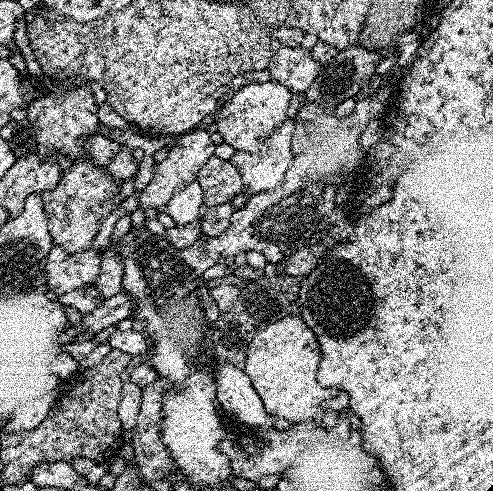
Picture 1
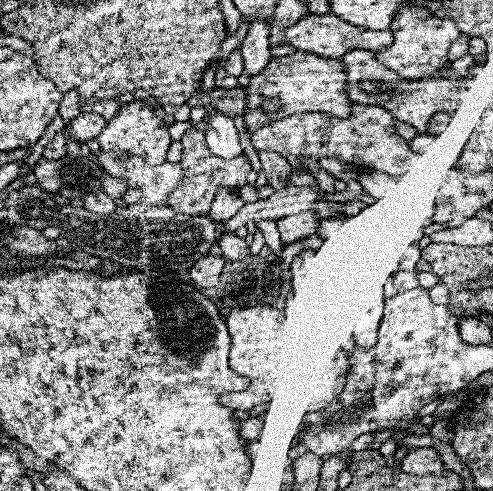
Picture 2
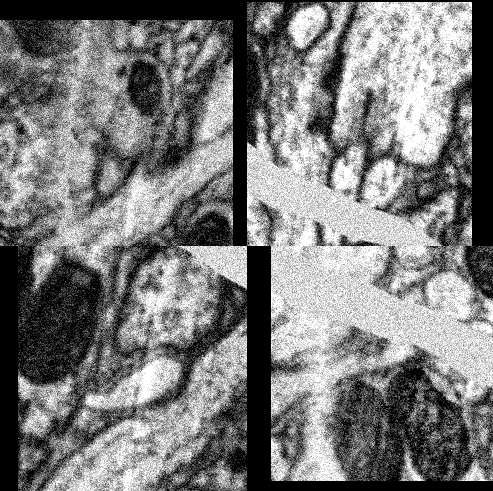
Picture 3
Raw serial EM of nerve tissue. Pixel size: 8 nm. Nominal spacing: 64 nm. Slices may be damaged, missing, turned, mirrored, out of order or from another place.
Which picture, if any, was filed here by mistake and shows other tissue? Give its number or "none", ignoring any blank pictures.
3

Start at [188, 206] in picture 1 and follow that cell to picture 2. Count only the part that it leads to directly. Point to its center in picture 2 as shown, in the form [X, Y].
[221, 137]

